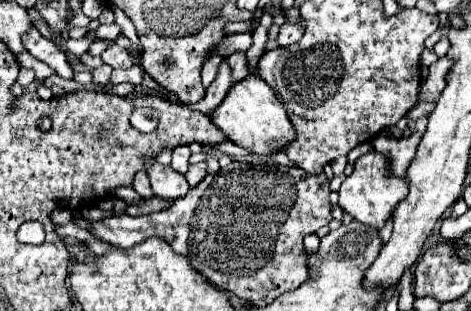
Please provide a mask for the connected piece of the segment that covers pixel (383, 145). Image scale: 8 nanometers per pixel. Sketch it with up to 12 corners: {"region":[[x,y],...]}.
{"region":[[428,116],[416,120],[414,134],[400,140],[372,140],[376,150],[390,150],[392,170],[404,176],[426,130]]}

